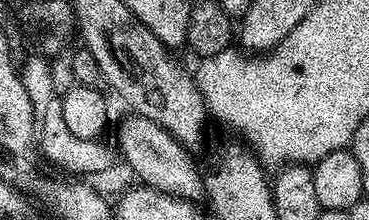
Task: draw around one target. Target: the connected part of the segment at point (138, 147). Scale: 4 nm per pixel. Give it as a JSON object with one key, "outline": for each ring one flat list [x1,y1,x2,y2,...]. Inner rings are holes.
{"outline":[[132,115,130,119,124,122,123,129,119,132,117,148,122,159,124,156,128,166,135,171,135,176,139,179,136,181,170,196,179,196,182,200,202,201,205,196,205,176,202,171,199,173,199,168,191,157,192,153,173,134,149,118]]}

